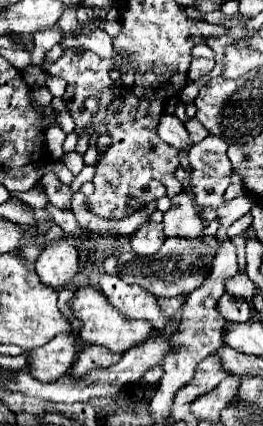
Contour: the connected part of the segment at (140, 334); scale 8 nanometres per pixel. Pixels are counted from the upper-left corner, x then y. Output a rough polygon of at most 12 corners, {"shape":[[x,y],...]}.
{"shape":[[92,286],[70,308],[84,344],[126,352],[152,330],[118,314]]}

